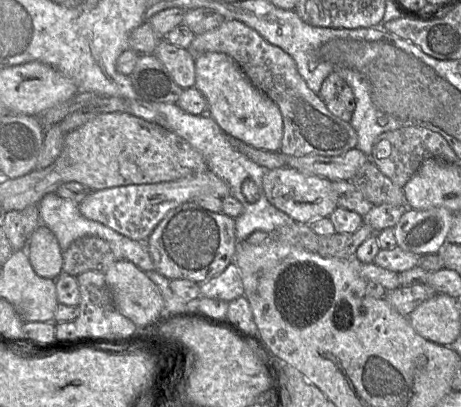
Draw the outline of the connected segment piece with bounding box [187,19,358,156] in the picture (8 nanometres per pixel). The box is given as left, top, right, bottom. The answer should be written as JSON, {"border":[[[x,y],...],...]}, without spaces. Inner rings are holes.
{"border":[[[225,20],[216,29],[195,35],[187,49],[195,59],[206,52],[227,54],[239,64],[252,84],[277,104],[283,118],[279,152],[289,156],[340,156],[356,148],[358,136],[351,123],[328,110],[319,93],[314,93],[299,74],[293,58],[243,22]]]}

